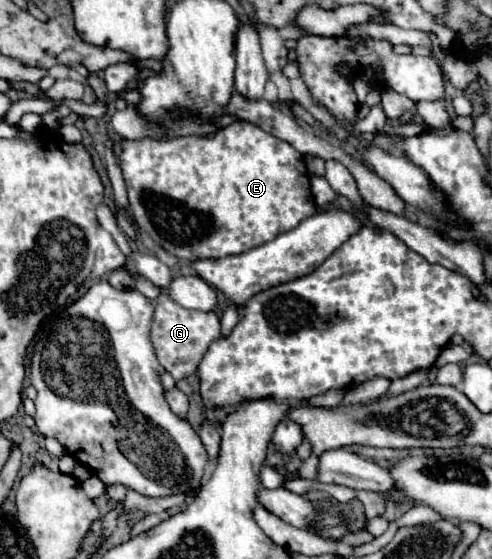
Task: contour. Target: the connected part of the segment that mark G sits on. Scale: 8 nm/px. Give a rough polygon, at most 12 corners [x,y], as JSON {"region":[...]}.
{"region":[[156,298],[152,344],[174,380],[196,372],[220,336],[214,310]]}

